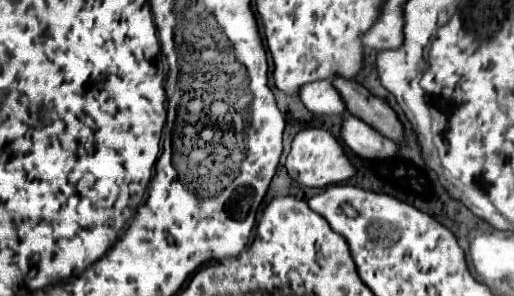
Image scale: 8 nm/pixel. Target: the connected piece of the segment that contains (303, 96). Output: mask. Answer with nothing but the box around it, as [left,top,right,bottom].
[298,80,346,116]

